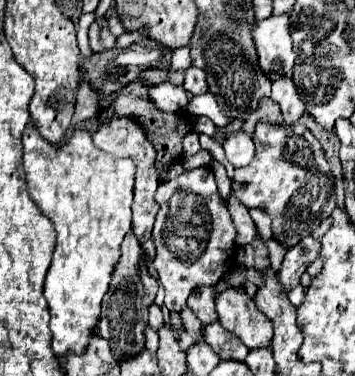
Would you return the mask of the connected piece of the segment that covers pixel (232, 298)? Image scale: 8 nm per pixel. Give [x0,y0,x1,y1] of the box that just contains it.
[216,288,272,350]

